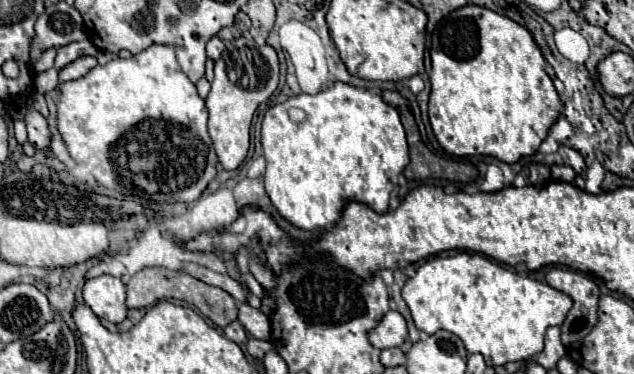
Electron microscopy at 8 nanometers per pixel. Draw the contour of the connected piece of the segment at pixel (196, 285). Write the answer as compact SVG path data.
M144 267L142 271L138 271L136 275L130 277L128 299L126 299L128 309L144 309L144 307L154 305L160 299L186 301L186 303L198 307L198 311L204 313L206 317L210 317L218 327L226 327L228 323L232 323L238 317L238 307L236 307L234 297L230 297L230 293L226 293L224 289L206 285L184 271L168 271L164 267Z

